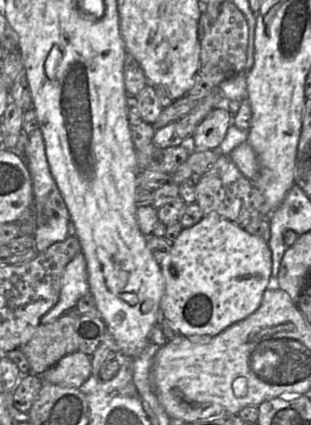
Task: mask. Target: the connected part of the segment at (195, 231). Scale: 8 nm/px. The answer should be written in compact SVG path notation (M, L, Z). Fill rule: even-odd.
M211 212L195 225L183 228L172 243L169 256L160 264L164 278L164 293L160 301L160 316L185 337L214 337L231 325L253 314L261 305L270 282L272 253L268 243L216 212Z

